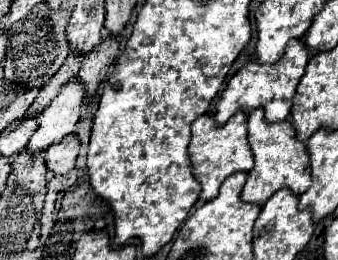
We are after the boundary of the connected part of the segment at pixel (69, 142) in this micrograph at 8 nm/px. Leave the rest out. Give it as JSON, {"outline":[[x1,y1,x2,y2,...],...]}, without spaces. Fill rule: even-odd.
{"outline":[[75,136,63,138,59,144,49,146,49,152,53,152,53,156,45,160,47,170,53,172,55,176,65,176,75,166,75,158,79,152,79,140]]}

